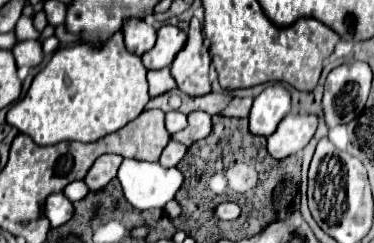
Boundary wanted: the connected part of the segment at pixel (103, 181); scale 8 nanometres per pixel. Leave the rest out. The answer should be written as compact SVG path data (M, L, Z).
M104 154L100 156L100 158L94 162L94 166L90 168L88 176L84 178L84 182L88 184L88 188L90 188L92 192L102 190L110 180L116 178L118 166L122 164L122 160L124 160L124 158L116 154Z

